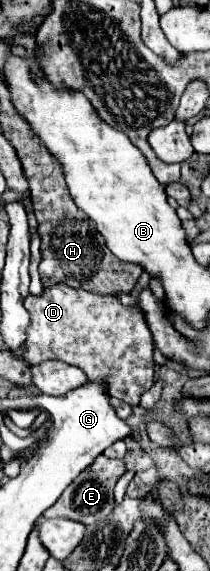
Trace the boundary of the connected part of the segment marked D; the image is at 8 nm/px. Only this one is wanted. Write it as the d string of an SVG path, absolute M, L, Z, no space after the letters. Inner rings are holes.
M65 283L45 287L41 295L27 295L25 307L31 313L23 353L27 363L57 359L77 365L89 379L105 379L109 395L129 405L139 405L139 397L153 387L153 339L135 307L123 307L115 295L103 297Z

